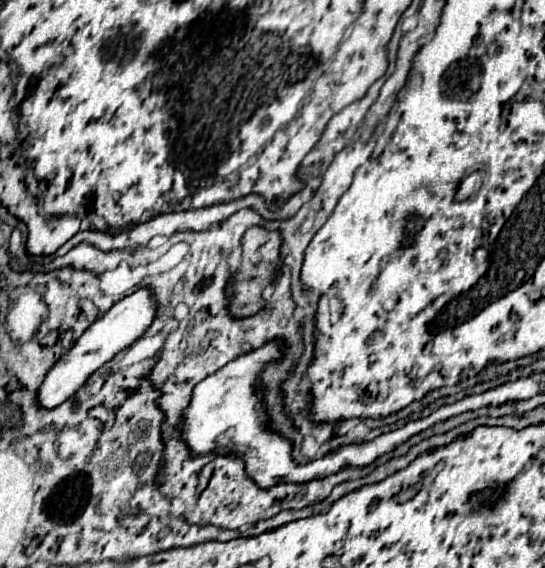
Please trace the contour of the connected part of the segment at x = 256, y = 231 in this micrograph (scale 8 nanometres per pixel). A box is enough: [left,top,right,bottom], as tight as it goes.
[231,226,281,316]

